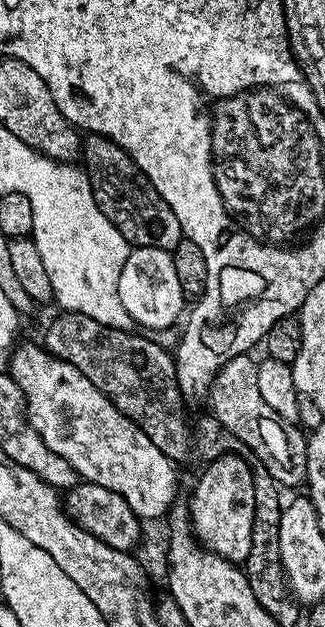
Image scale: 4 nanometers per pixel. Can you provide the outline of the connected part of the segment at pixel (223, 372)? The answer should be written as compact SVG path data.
M240 354L227 364L213 378L207 395L207 402L213 405L211 414L221 422L240 442L240 445L257 457L256 461L282 487L302 485L307 472L307 434L300 425L284 422L270 408L259 393L259 372L257 362L249 354Z

